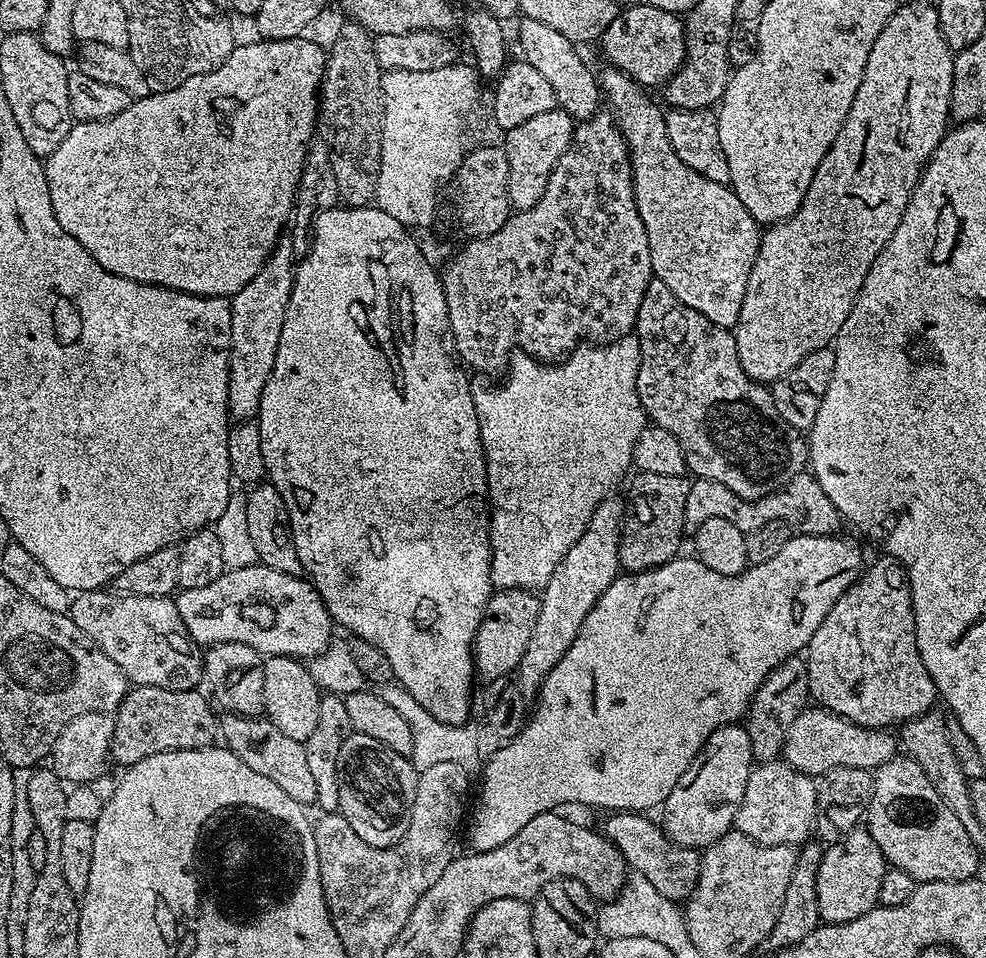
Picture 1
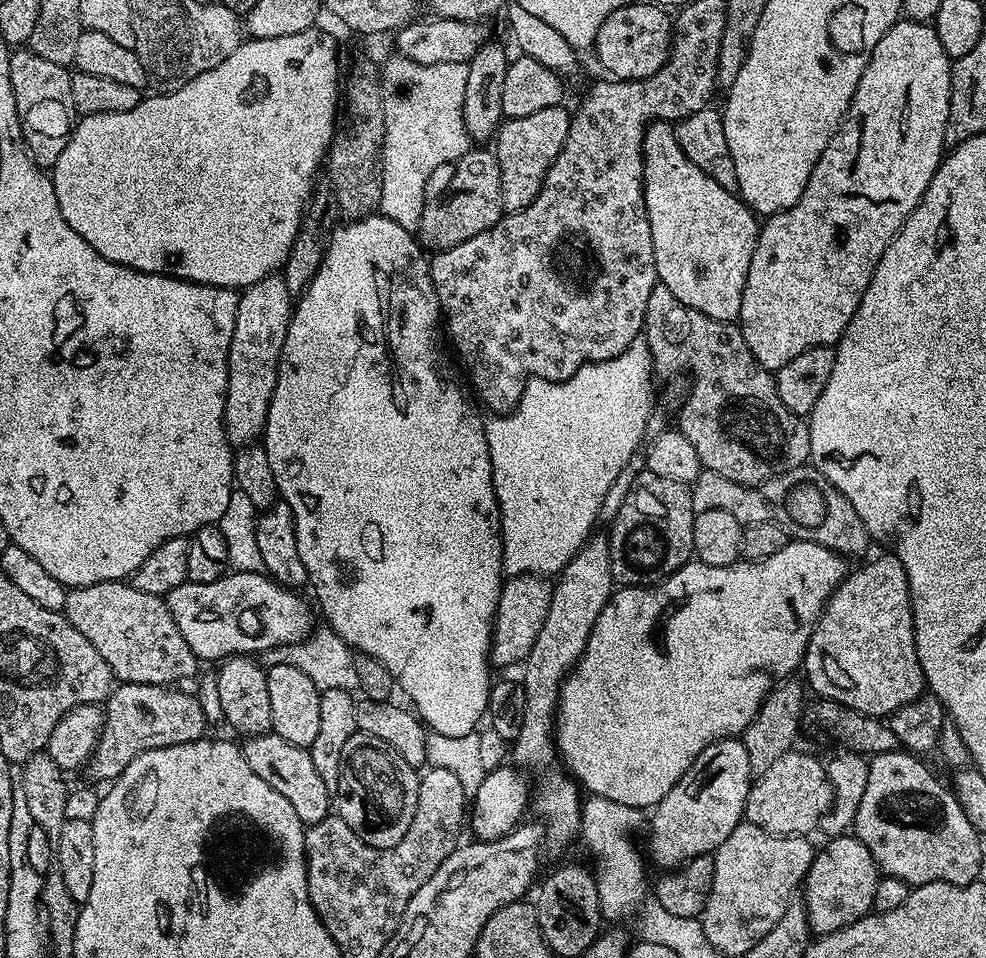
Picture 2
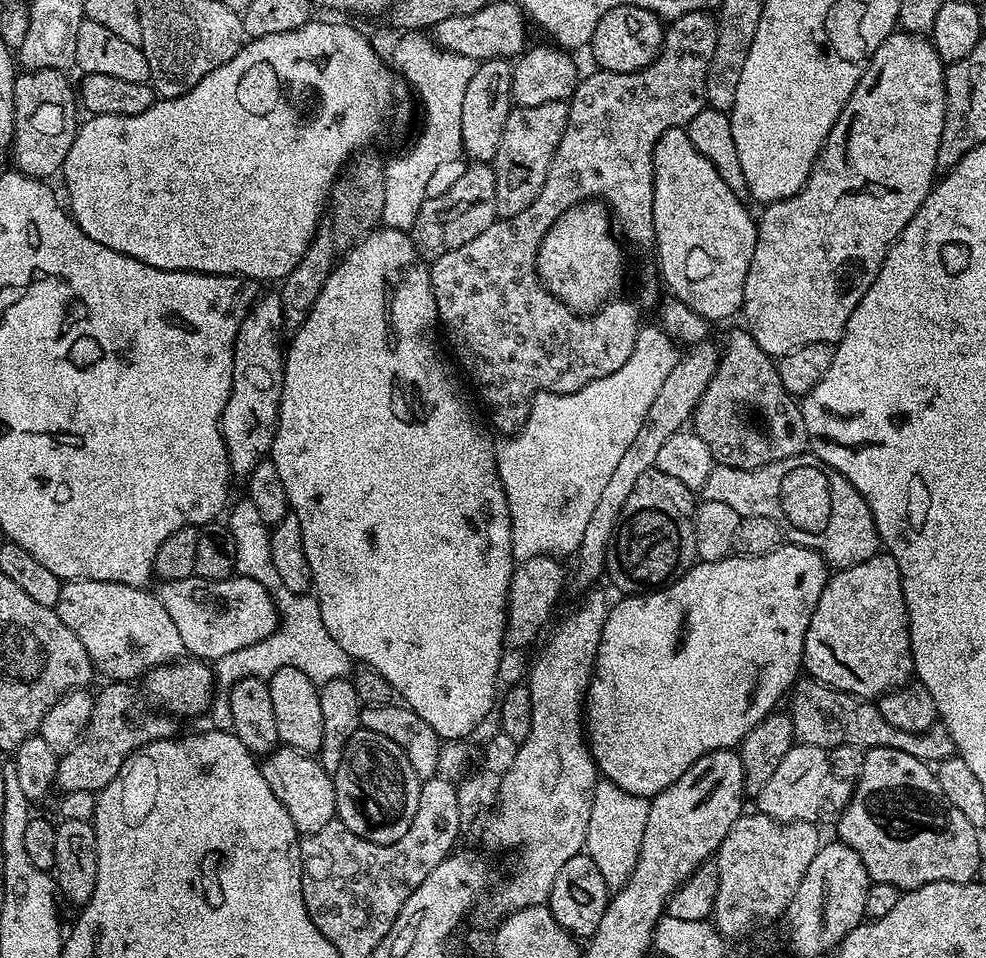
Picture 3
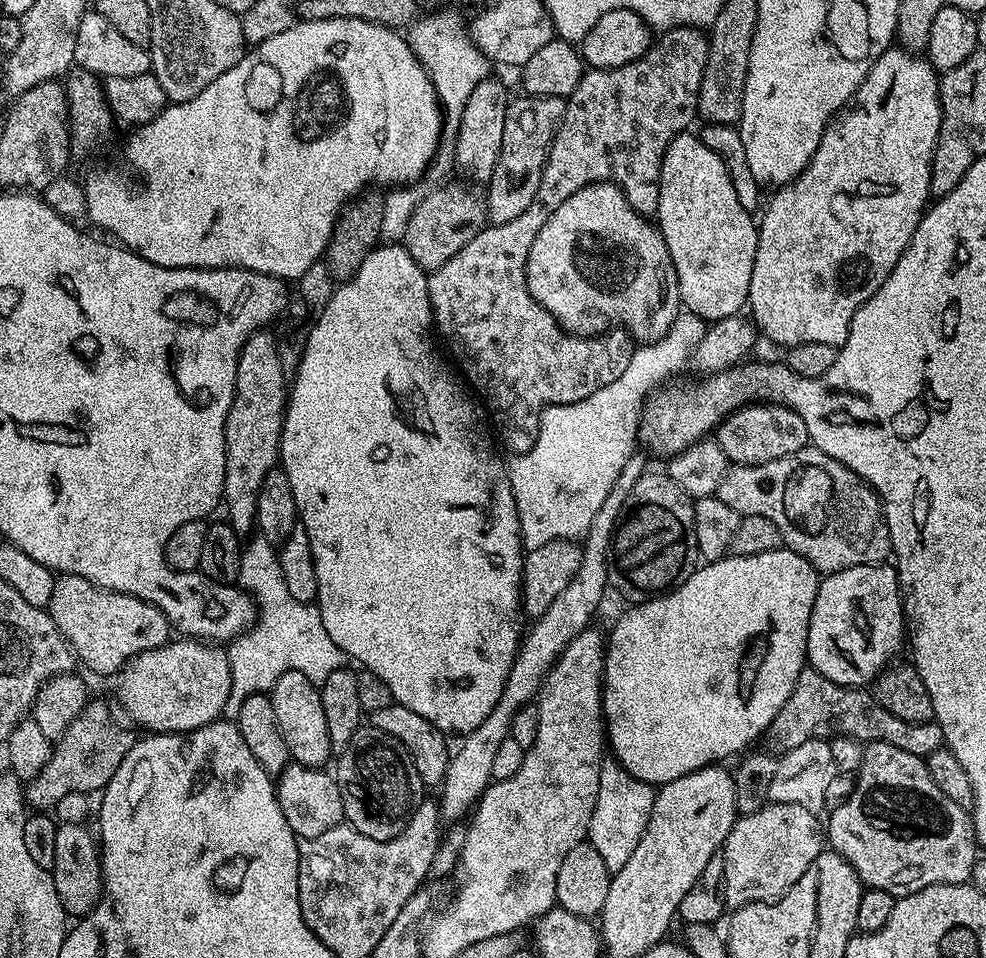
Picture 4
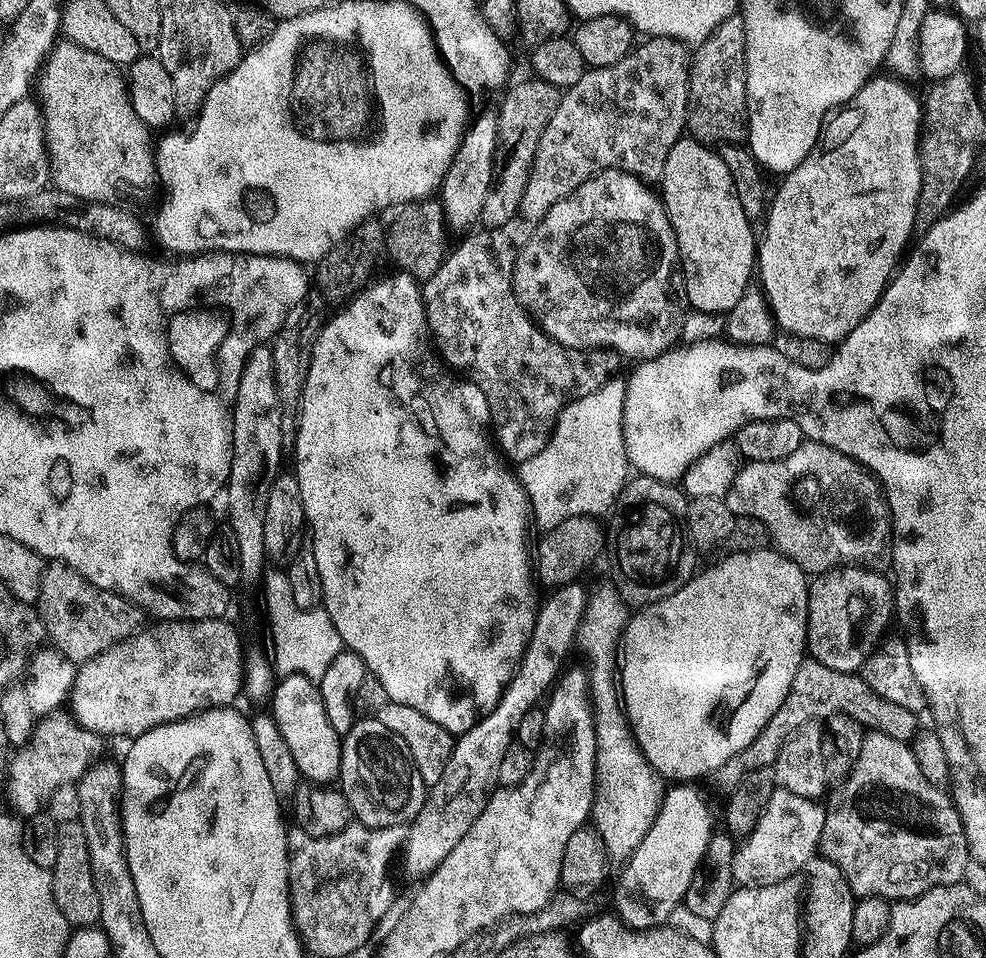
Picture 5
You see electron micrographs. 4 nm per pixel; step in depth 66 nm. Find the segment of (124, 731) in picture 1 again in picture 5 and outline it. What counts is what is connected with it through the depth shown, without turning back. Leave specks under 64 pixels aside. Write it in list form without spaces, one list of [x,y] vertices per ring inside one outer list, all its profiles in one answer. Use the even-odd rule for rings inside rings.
[[[57,710],[34,724],[31,739],[11,757],[8,765],[8,800],[11,811],[27,818],[47,809],[54,790],[61,786],[76,784],[88,770],[99,764],[104,755],[105,737],[83,728],[68,710]]]

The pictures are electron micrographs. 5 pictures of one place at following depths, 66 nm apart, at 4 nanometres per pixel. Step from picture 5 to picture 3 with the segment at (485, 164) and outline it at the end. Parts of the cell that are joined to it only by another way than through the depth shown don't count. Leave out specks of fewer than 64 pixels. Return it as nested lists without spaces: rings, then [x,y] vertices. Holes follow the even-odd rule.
[[[507,60],[479,61],[462,101],[463,155],[469,156],[469,161],[490,162],[496,157],[498,142],[502,142],[502,130],[506,130],[506,118],[513,107],[512,64]]]

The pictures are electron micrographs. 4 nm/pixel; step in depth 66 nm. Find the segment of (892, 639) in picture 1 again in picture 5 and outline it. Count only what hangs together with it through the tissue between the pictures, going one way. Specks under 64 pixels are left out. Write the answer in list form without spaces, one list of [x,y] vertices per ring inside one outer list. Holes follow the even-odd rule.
[[[841,566],[827,572],[819,573],[808,585],[808,647],[807,655],[813,660],[830,666],[838,672],[859,673],[861,666],[876,651],[885,639],[884,631],[888,623],[894,620],[894,584],[880,570]]]

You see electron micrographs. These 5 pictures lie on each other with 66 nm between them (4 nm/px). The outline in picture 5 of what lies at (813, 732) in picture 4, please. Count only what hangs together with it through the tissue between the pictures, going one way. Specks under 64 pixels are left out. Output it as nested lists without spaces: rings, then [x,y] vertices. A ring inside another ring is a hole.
[[[806,658],[802,666],[798,666],[798,674],[794,674],[794,686],[790,686],[790,694],[786,694],[786,702],[778,706],[774,718],[766,722],[762,734],[746,746],[730,762],[722,765],[716,773],[714,780],[724,787],[724,790],[731,790],[744,779],[747,772],[754,768],[772,768],[776,763],[782,746],[793,736],[799,728],[813,722],[831,721],[833,716],[849,716],[864,727],[868,732],[881,732],[886,738],[898,738],[905,742],[911,742],[918,736],[916,730],[917,713],[903,709],[894,702],[886,702],[886,698],[878,698],[870,686],[866,686],[863,676],[854,672],[838,672],[830,670],[830,666],[822,666],[822,662]]]

